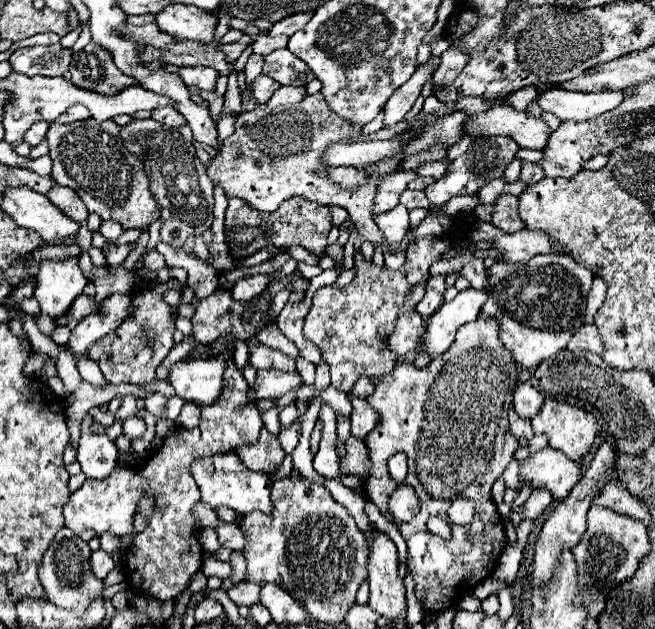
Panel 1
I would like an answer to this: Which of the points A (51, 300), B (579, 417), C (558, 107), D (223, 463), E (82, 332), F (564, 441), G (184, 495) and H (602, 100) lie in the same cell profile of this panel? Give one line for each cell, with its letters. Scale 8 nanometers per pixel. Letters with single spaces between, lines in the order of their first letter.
A
B F
C H
D
E
G

